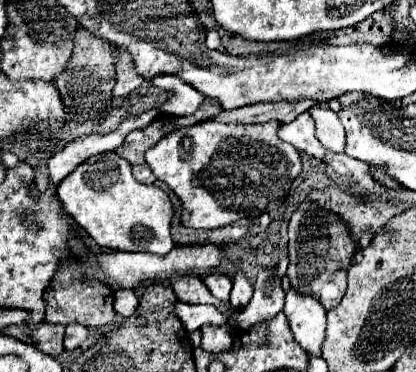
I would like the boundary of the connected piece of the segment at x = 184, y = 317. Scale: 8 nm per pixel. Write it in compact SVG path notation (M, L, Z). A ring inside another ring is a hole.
M176 303L176 315L184 323L186 331L192 333L200 329L206 323L212 323L216 327L228 325L226 317L214 307L214 305L186 305L186 303Z

